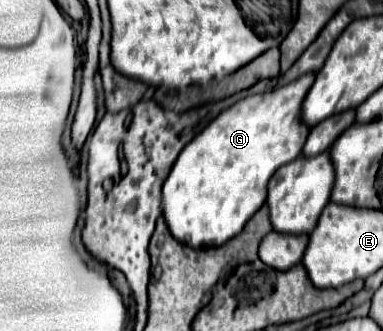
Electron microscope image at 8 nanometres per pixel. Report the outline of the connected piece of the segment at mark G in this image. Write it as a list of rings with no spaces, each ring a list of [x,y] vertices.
[[[305,73],[273,91],[261,95],[247,95],[229,109],[221,111],[201,133],[197,133],[179,153],[169,177],[163,183],[163,215],[169,231],[189,243],[189,247],[217,247],[235,237],[245,221],[265,203],[267,183],[271,175],[285,163],[297,159],[309,135],[309,127],[301,119],[301,103],[315,81],[315,73]]]

